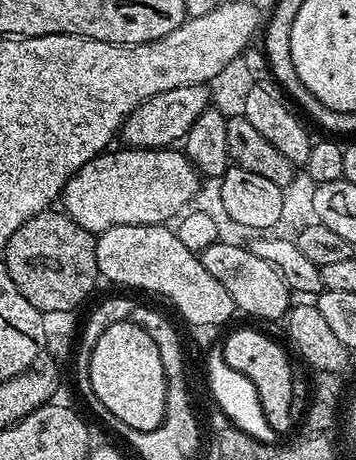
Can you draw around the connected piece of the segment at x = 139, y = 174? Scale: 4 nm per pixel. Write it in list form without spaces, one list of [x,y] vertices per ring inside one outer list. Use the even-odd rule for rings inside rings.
[[[129,146],[121,150],[123,152],[107,150],[92,158],[80,166],[80,170],[76,170],[62,188],[61,207],[66,215],[84,226],[84,230],[97,234],[125,224],[166,224],[186,208],[186,203],[189,205],[195,199],[200,189],[200,174],[185,151],[173,147]]]

